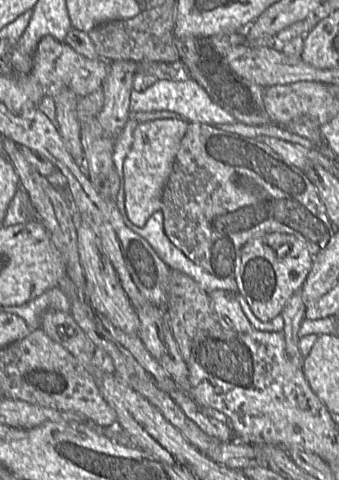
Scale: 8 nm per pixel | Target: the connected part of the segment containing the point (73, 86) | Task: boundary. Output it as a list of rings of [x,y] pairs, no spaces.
[[[45,36],[39,41],[32,58],[30,75],[41,85],[45,96],[51,98],[59,94],[63,88],[69,88],[77,98],[83,98],[102,87],[110,69],[110,62],[88,59],[52,36]]]

